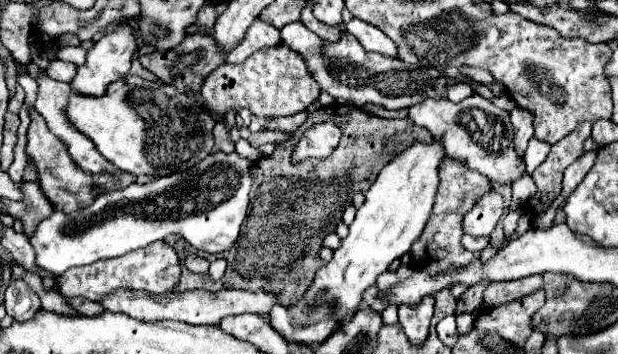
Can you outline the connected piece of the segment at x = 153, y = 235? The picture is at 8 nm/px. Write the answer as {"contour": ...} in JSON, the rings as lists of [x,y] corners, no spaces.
{"contour":[[[216,150],[214,154],[210,154],[210,158],[204,158],[202,162],[198,162],[198,166],[194,166],[194,170],[158,178],[148,184],[130,184],[128,188],[116,190],[110,194],[100,194],[94,200],[94,204],[72,212],[72,216],[54,212],[52,216],[48,216],[46,220],[40,222],[38,230],[30,238],[30,244],[36,250],[36,262],[46,272],[60,276],[72,266],[86,266],[86,264],[92,264],[102,258],[122,256],[126,252],[144,248],[152,242],[164,240],[170,234],[182,236],[182,240],[186,240],[196,250],[204,250],[210,254],[224,252],[236,242],[236,238],[240,234],[240,226],[246,218],[246,210],[248,210],[248,202],[250,202],[250,188],[254,182],[254,176],[250,172],[252,166],[254,166],[252,160],[242,158],[236,152],[226,154],[222,150]]]}

